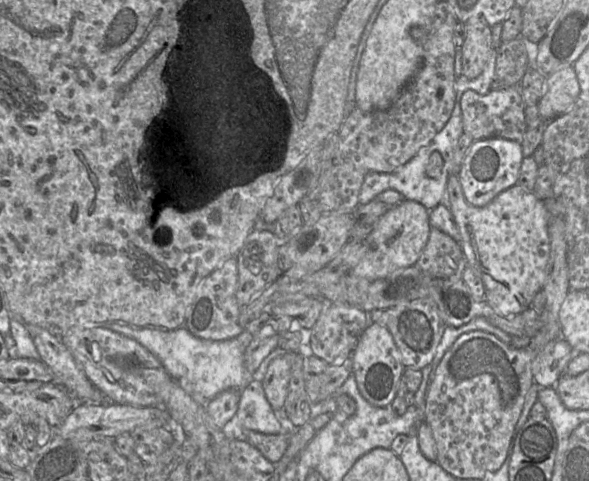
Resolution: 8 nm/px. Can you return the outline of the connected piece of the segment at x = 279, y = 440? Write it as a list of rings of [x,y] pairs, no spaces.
[[[283,416],[283,432],[279,434],[263,434],[247,430],[245,431],[245,439],[256,447],[270,462],[276,464],[288,447],[290,435],[297,428]]]

